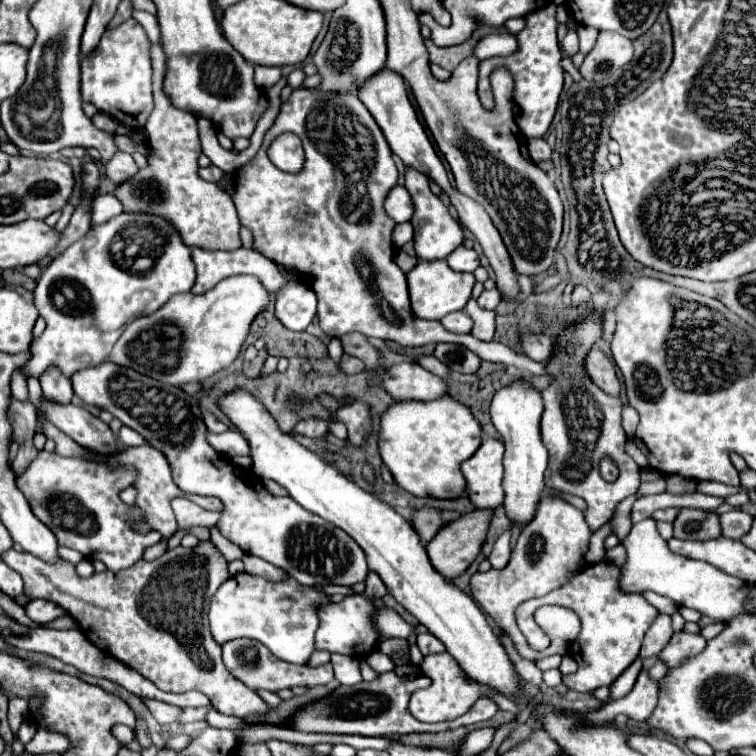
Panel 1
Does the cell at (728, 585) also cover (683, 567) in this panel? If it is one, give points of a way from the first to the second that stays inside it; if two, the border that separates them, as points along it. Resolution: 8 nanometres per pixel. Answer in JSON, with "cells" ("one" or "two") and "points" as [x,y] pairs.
{"cells":"one","points":[[705,578]]}

